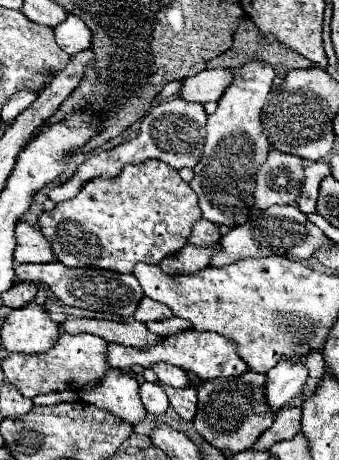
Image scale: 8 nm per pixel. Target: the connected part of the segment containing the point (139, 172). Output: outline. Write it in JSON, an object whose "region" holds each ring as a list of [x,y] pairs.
{"region":[[[146,160],[142,164],[126,164],[114,180],[88,180],[78,196],[60,202],[50,212],[44,212],[38,224],[40,228],[58,228],[58,262],[66,268],[104,268],[130,274],[138,262],[160,264],[162,258],[178,252],[188,242],[198,220],[202,220],[198,198],[190,184],[180,178],[178,170],[162,164],[162,160]]]}

